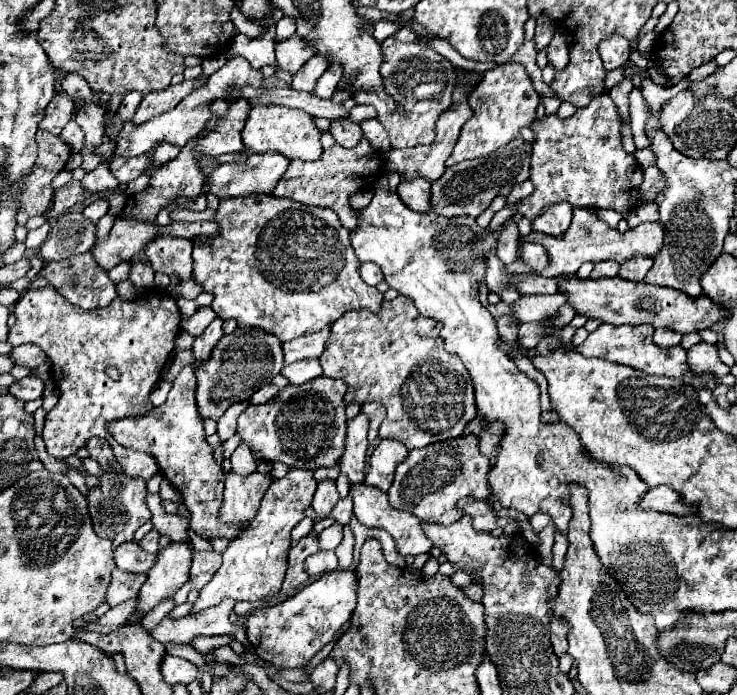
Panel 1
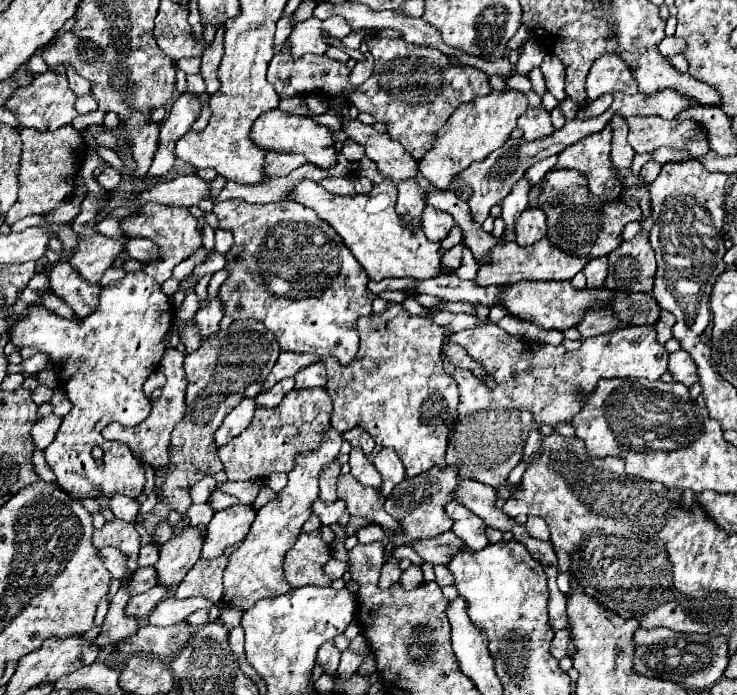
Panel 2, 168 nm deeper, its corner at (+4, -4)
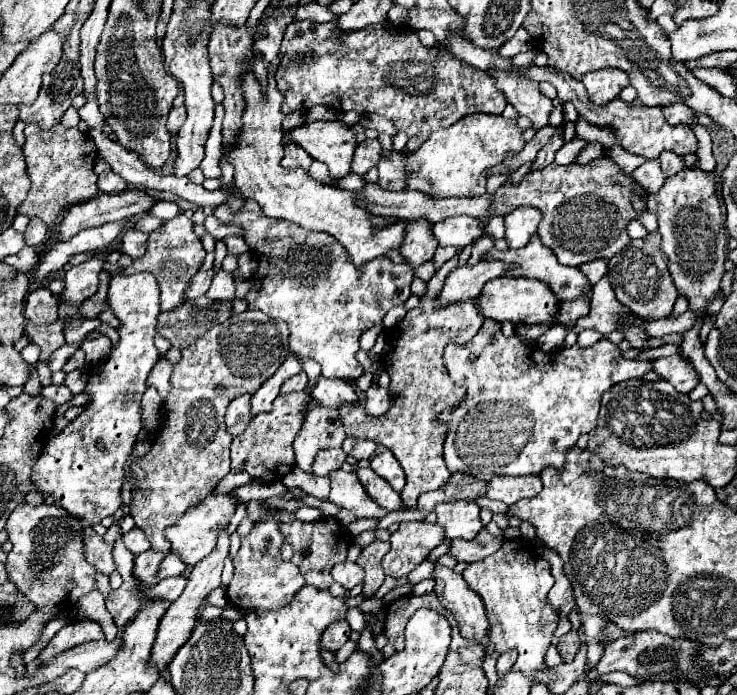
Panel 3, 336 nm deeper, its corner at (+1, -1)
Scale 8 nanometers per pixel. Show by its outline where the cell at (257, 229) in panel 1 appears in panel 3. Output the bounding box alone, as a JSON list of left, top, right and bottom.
[215,200,413,382]

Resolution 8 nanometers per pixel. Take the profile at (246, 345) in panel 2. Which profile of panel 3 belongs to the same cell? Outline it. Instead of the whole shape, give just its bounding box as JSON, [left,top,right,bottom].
[131,310,291,552]

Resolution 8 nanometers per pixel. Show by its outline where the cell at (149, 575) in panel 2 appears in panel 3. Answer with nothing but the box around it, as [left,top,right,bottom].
[157,552,187,580]

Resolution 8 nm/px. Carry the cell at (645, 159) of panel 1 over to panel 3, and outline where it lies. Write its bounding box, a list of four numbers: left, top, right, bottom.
[633,160,665,192]

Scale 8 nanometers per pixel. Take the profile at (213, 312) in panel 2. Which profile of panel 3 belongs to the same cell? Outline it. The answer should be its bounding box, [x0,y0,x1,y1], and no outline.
[207,270,235,300]

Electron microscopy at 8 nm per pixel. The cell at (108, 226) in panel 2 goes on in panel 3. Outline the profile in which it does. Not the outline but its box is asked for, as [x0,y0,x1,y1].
[137,214,163,232]

